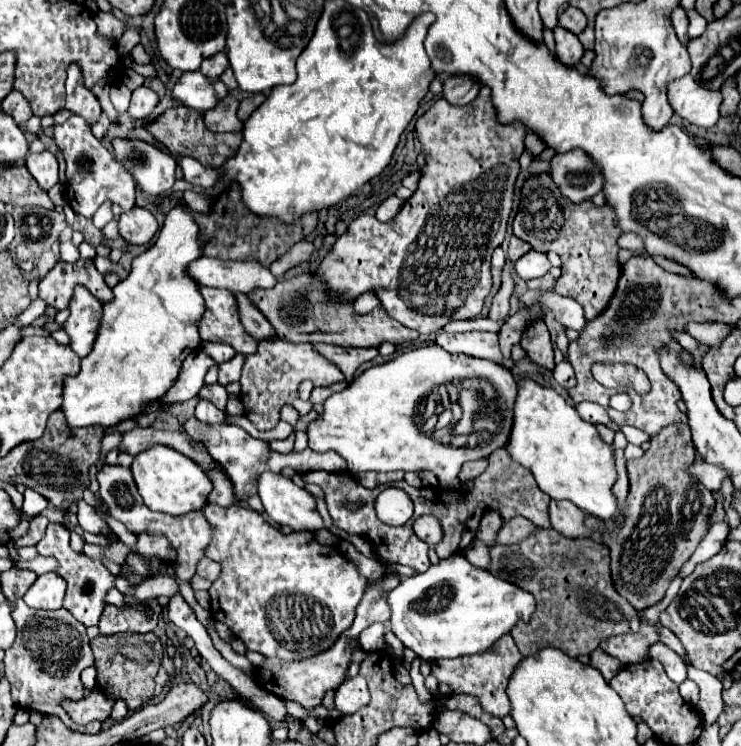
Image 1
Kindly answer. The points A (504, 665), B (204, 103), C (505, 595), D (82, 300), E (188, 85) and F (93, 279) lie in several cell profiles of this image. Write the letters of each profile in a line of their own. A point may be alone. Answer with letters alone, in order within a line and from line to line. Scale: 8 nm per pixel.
A
B E
C
D
F

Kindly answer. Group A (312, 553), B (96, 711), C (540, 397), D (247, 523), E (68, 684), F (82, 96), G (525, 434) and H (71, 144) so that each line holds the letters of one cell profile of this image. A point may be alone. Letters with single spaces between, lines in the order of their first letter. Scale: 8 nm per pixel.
A D
B
C G
E
F
H

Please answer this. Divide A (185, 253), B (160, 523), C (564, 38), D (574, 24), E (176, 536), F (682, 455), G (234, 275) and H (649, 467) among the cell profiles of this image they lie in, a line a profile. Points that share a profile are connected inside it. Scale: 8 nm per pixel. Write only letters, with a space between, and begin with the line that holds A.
A
B E
C
D
F H
G

